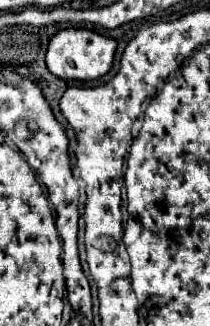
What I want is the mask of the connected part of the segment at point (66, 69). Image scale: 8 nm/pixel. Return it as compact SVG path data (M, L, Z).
M83 27L61 29L49 41L47 67L49 67L49 71L53 75L57 75L61 79L93 81L93 79L99 79L101 75L105 75L111 69L115 49L117 49L117 41L111 39L111 37L105 37L105 35L97 33L97 31L83 29Z

